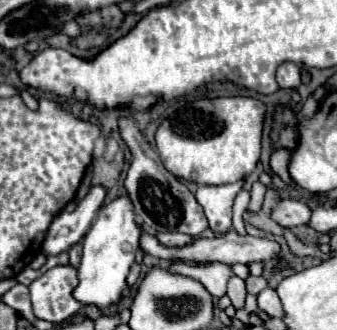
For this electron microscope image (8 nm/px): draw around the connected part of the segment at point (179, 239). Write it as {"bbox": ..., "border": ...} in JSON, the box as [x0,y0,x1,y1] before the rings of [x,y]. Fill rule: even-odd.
{"bbox":[157,232,193,248],"border":[[[165,232],[165,234],[157,234],[157,240],[167,248],[181,248],[181,246],[187,246],[193,238],[179,232]]]}

